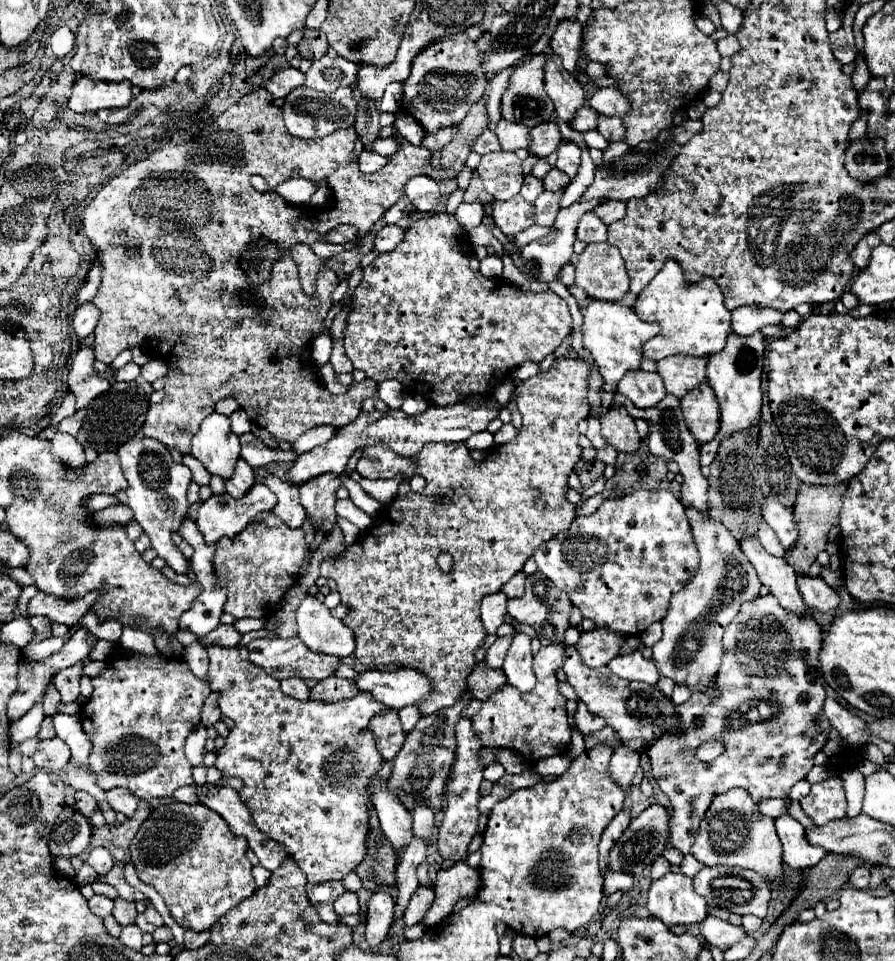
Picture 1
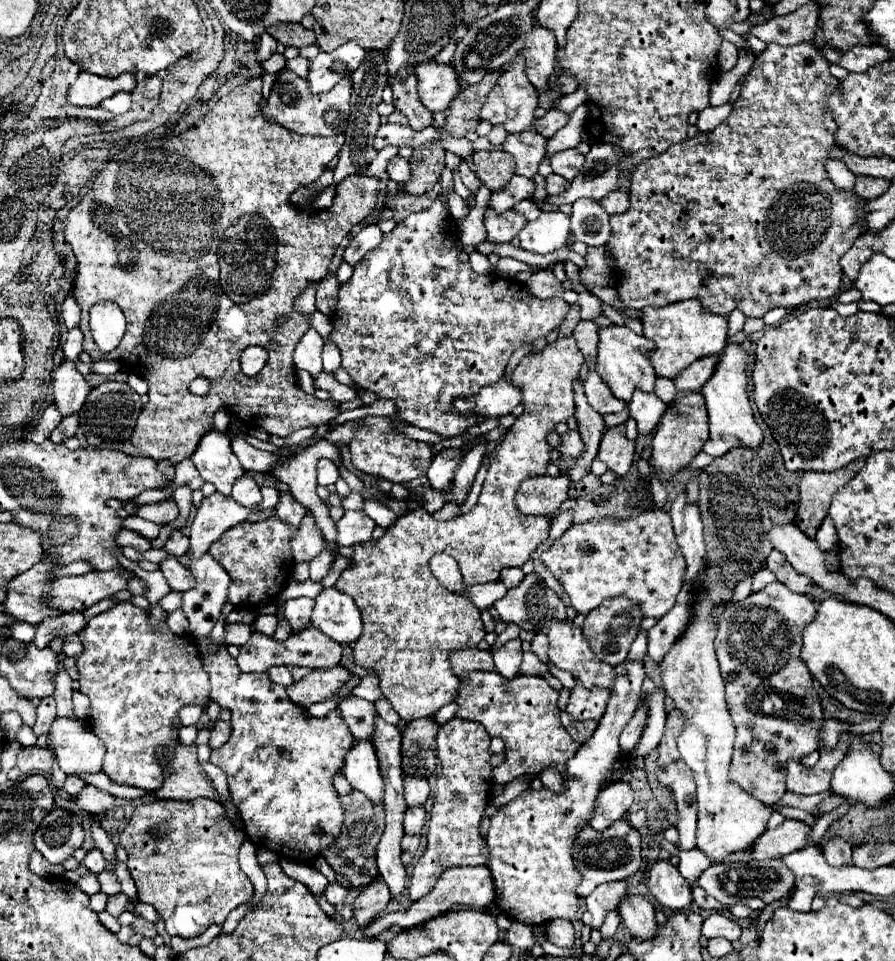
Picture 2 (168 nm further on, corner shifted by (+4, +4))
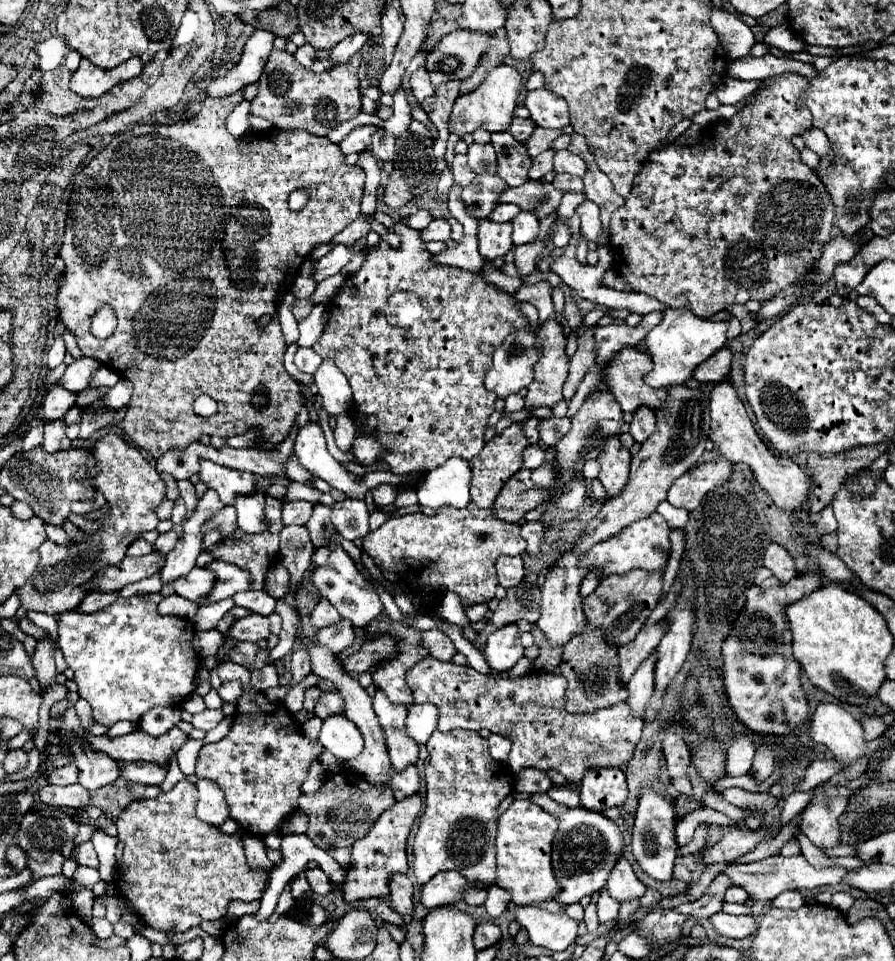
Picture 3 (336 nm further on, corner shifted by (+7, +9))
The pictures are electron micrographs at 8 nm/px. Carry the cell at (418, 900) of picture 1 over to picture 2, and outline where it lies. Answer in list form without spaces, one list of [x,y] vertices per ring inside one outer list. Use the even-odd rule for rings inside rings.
[[[452,718],[438,732],[438,782],[436,798],[430,812],[428,844],[414,866],[408,896],[420,900],[434,888],[438,876],[450,866],[482,866],[488,860],[484,838],[480,836],[480,820],[490,798],[490,736],[480,722]]]

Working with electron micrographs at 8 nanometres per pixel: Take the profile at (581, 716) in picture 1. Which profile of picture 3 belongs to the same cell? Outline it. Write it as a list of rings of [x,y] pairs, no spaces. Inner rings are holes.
[[[585,623],[583,631],[573,635],[573,639],[563,647],[563,659],[559,665],[563,677],[569,681],[567,687],[567,711],[589,713],[595,709],[611,707],[615,703],[627,701],[629,691],[621,685],[619,675],[619,655],[617,647],[605,641],[605,631],[591,623]]]

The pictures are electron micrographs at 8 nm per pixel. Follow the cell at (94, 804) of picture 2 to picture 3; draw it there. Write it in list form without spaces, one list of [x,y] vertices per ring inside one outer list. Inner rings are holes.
[[[43,785],[39,789],[39,799],[47,805],[55,805],[55,807],[71,807],[71,809],[81,809],[89,805],[89,793],[85,791],[85,787],[77,785],[67,785],[67,787],[57,787],[57,785]]]

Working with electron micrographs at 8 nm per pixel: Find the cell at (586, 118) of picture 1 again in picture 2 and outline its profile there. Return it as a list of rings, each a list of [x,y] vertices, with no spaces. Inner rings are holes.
[[[550,108],[548,114],[540,120],[536,120],[536,130],[546,136],[546,138],[552,138],[558,130],[562,130],[566,124],[570,122],[570,116],[558,108]]]

